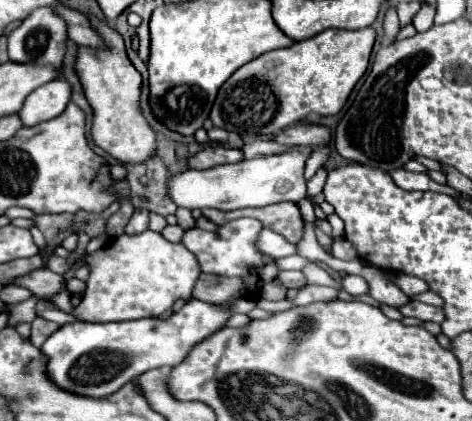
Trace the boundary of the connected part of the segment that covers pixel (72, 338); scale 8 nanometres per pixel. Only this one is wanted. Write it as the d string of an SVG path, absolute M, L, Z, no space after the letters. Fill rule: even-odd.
M190 300L180 312L166 320L142 318L106 324L64 324L40 348L48 358L46 376L66 392L88 398L104 398L118 392L124 384L132 382L132 378L144 374L146 370L180 364L180 360L184 360L184 356L190 352L192 344L198 344L200 340L208 338L210 332L220 330L228 318L228 306Z

